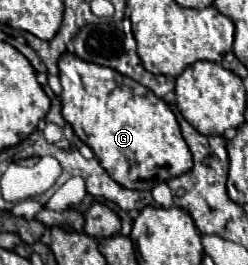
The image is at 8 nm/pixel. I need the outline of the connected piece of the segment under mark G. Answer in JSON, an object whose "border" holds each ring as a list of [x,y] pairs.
{"border":[[[65,53],[59,59],[59,79],[63,85],[61,105],[65,121],[71,123],[75,135],[93,149],[95,159],[101,163],[101,167],[105,167],[105,171],[109,171],[109,175],[113,175],[113,181],[121,183],[121,187],[151,191],[157,183],[183,175],[185,171],[189,171],[189,167],[193,167],[193,155],[189,155],[189,147],[181,135],[175,113],[147,87],[125,75],[119,75],[109,67],[81,61],[71,53]]]}

